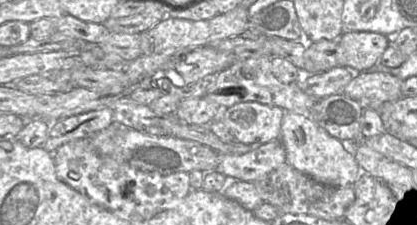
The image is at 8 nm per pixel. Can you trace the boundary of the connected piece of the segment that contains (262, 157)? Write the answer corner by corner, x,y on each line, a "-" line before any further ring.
278,138
247,153
220,156
216,170
239,181
256,182
284,163
286,152

